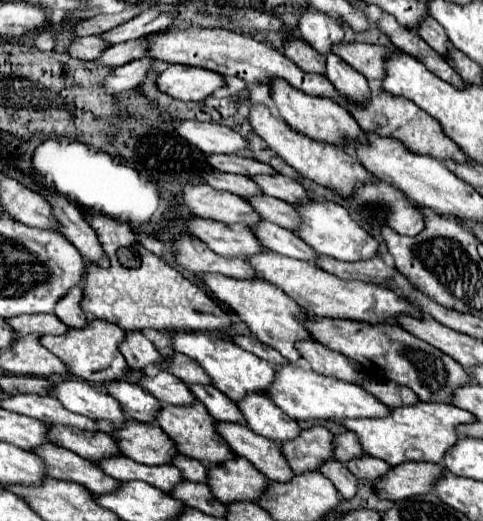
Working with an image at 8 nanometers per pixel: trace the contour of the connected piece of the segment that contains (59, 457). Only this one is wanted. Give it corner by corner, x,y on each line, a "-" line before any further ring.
47,446
47,450
39,450
39,456
51,466
51,478
77,482
93,494
111,494
121,486
121,482
107,476
91,460
85,460
67,448
55,450
55,446

